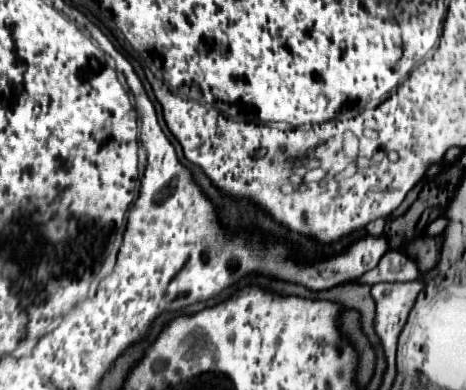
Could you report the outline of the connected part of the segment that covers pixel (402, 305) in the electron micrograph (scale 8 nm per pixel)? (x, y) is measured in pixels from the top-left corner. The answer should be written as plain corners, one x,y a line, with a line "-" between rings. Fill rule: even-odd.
381,282
371,286
371,296
375,300
375,320
373,328
379,336
385,352
387,370
395,370
395,350
399,332
407,320
407,314
421,292
423,284
415,282

